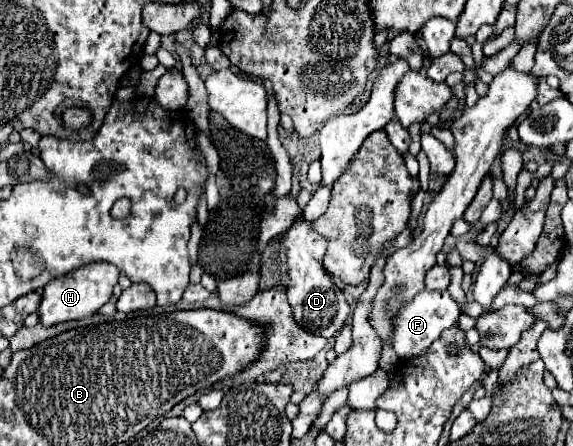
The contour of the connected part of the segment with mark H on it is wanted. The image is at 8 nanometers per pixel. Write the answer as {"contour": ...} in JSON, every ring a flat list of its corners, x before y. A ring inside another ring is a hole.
{"contour":[[89,263,67,275,55,277,51,283,47,283,43,287,41,303,37,309,39,323,45,327,51,327,51,325,63,323,63,321,85,319,85,317,95,315,111,299,117,279,119,279,119,269,111,263]]}

